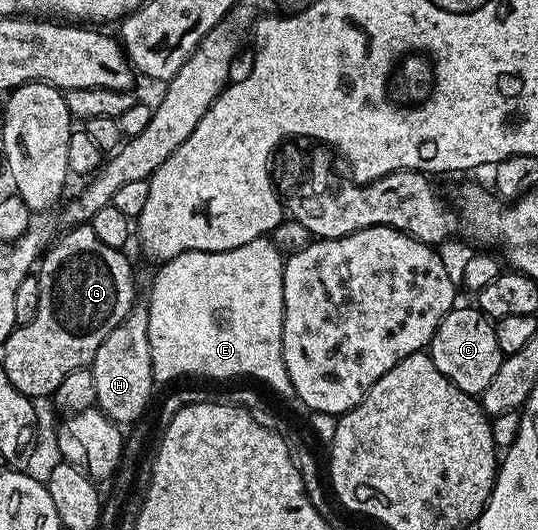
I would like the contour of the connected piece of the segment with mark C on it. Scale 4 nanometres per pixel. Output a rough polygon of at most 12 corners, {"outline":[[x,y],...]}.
{"outline":[[448,311],[429,352],[445,379],[483,394],[505,358],[492,318]]}

